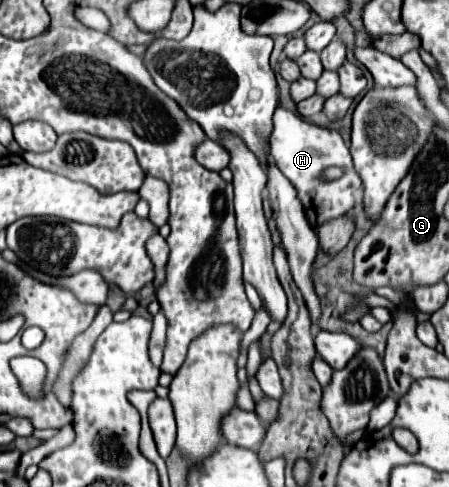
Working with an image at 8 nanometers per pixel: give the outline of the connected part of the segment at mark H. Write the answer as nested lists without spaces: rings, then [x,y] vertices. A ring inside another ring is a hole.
[[[278,107],[274,113],[274,131],[270,137],[270,155],[276,167],[286,175],[286,179],[296,187],[298,199],[304,205],[306,219],[312,227],[322,225],[328,219],[336,219],[352,211],[354,207],[354,189],[362,187],[360,175],[352,167],[350,149],[338,131],[320,127],[304,121],[296,111],[288,107]],[[326,167],[342,167],[344,175],[336,181],[320,181],[320,173]]]

